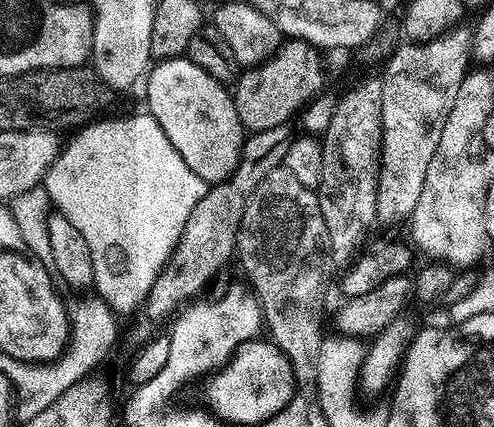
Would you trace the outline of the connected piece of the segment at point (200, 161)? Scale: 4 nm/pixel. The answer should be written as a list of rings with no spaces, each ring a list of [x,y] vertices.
[[[186,58],[160,60],[146,73],[146,111],[165,130],[173,150],[185,158],[185,166],[210,186],[222,184],[233,174],[243,149],[245,129],[237,118],[235,97],[228,85]]]

